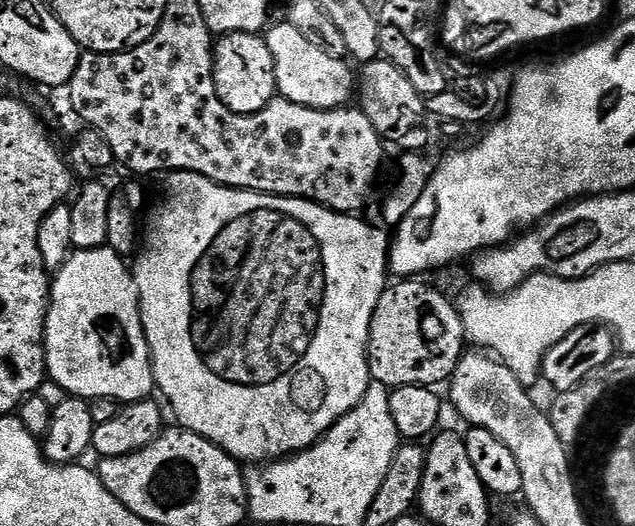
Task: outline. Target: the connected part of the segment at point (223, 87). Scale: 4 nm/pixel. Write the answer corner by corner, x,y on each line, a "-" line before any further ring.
230,33
229,35
219,36
215,40
212,53
212,72
214,73
214,89
226,105
239,115
253,115
270,105
270,101
277,98
276,74
274,73
274,53
270,53
267,38
263,34
257,33

